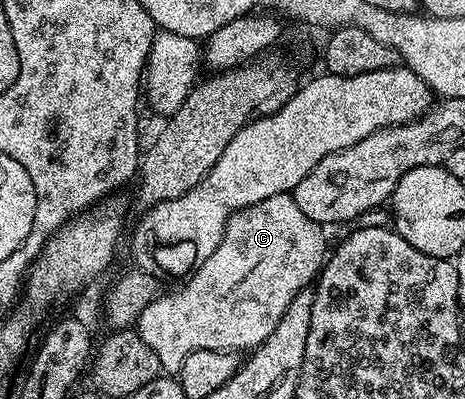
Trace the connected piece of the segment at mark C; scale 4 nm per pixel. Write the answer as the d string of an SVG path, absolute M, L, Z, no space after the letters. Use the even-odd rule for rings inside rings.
M288 193L271 195L271 199L263 199L263 203L255 203L251 207L241 209L227 223L223 231L223 239L219 247L195 272L184 282L182 289L174 293L162 292L137 316L135 328L138 335L159 355L161 368L166 374L175 375L183 367L183 359L191 355L191 351L206 349L207 351L252 351L262 345L275 331L279 319L283 319L283 311L299 295L301 289L308 288L320 274L322 265L327 260L325 237L322 226L316 221L307 219L299 203Z

